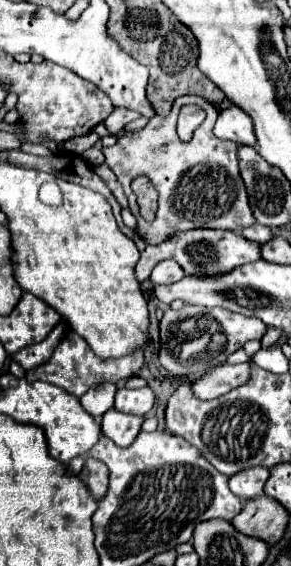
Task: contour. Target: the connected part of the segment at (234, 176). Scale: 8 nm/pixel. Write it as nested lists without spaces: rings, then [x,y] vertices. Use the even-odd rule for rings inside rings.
[[[183,95],[173,103],[173,109],[167,117],[155,115],[143,129],[133,133],[123,133],[113,147],[103,149],[105,163],[123,185],[129,209],[137,217],[139,233],[147,243],[157,245],[167,237],[171,237],[171,233],[187,229],[209,227],[209,229],[239,231],[255,223],[247,201],[247,191],[237,167],[237,145],[233,141],[223,141],[213,135],[213,125],[217,115],[219,115],[217,107],[205,101],[203,97]],[[183,105],[199,105],[207,113],[207,119],[195,131],[189,143],[183,143],[175,133],[179,109]],[[139,175],[149,177],[159,193],[159,209],[153,223],[145,221],[139,215],[135,195],[129,187],[131,181]]]

